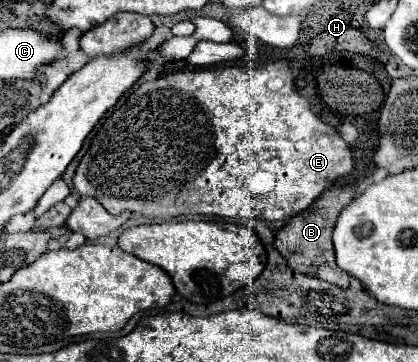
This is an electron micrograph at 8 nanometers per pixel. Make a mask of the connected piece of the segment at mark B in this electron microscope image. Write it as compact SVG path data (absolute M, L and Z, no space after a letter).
M330 186L326 192L322 192L322 196L318 196L318 200L314 200L314 204L310 204L310 208L306 208L306 212L292 216L288 220L288 224L284 224L276 232L274 244L276 244L278 252L286 258L286 262L292 270L306 274L306 276L320 278L320 280L336 284L340 288L348 288L350 276L346 272L342 272L334 260L332 228L334 228L336 218L342 212L342 208L348 202L352 202L354 194L356 194L356 186Z

